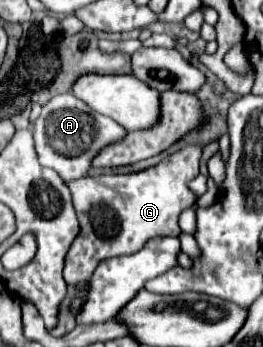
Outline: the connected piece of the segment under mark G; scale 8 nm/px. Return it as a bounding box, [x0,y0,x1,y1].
[64,144,202,286]

